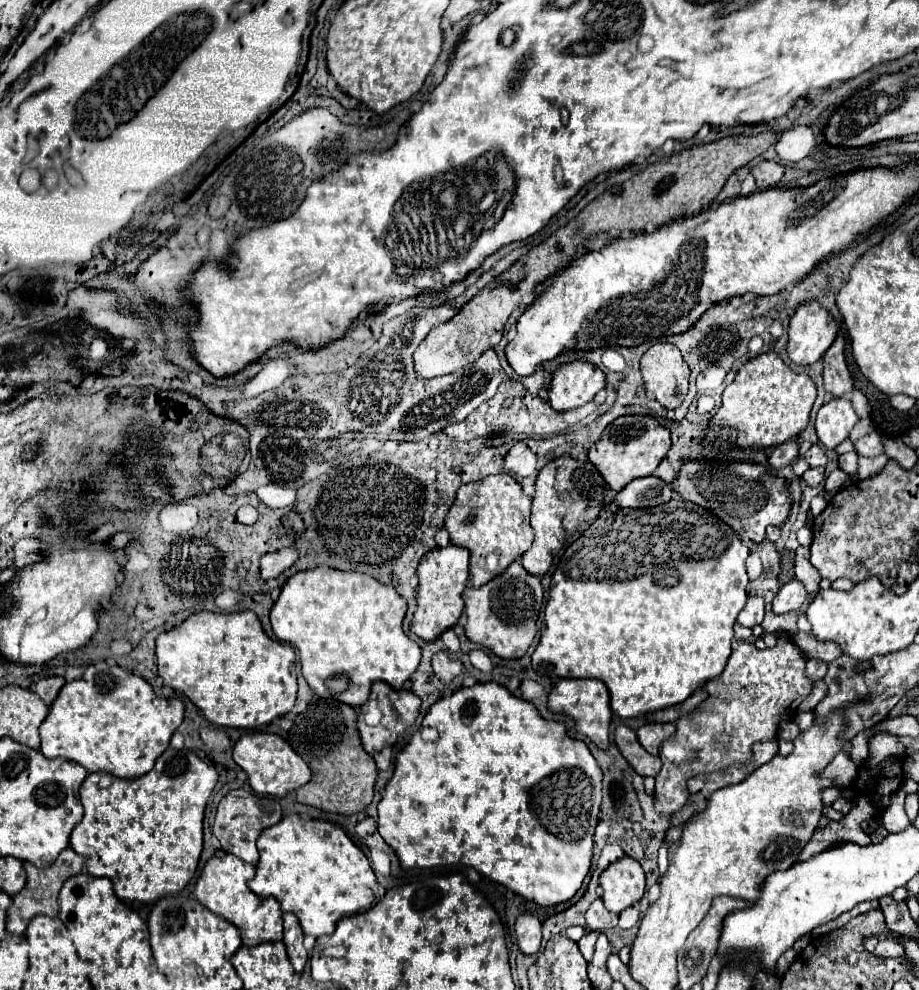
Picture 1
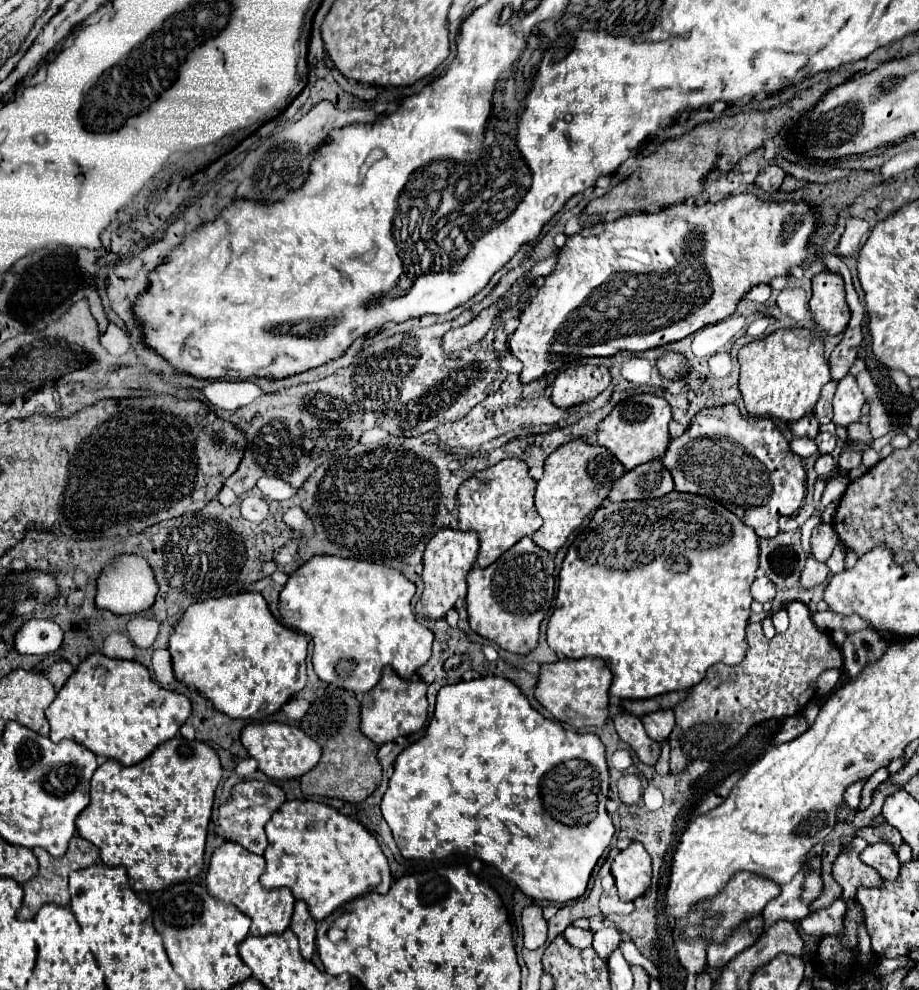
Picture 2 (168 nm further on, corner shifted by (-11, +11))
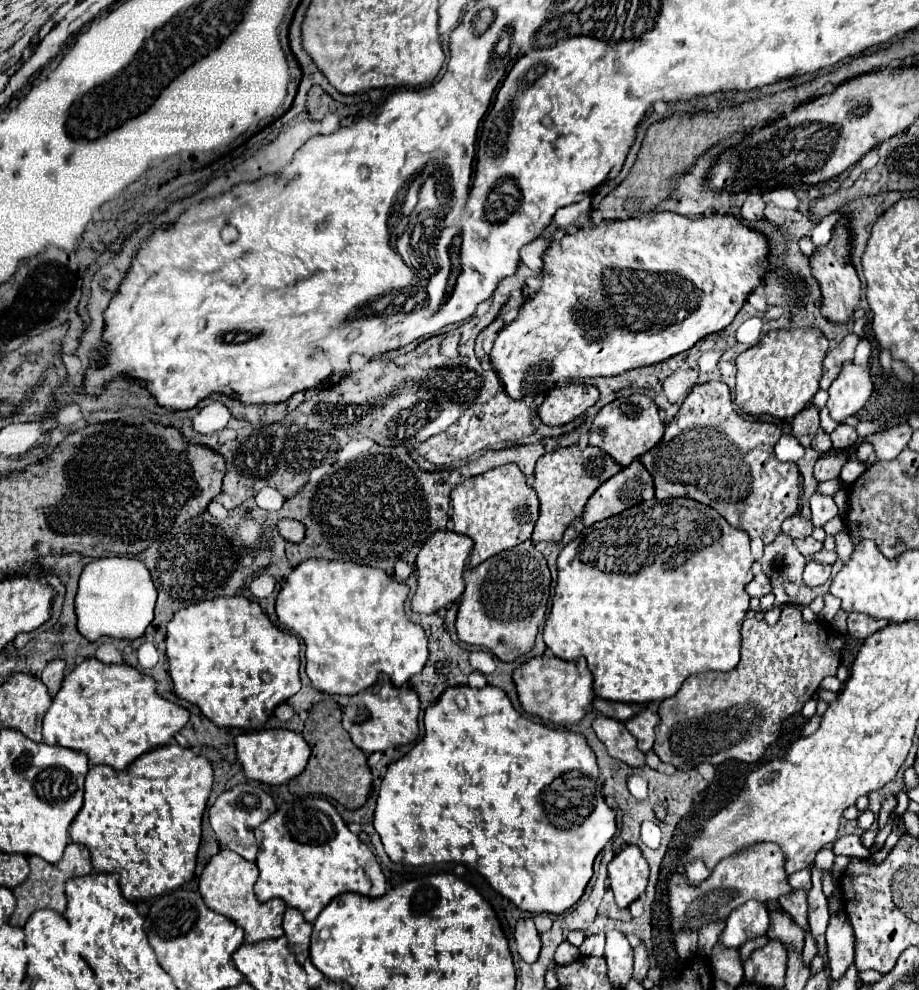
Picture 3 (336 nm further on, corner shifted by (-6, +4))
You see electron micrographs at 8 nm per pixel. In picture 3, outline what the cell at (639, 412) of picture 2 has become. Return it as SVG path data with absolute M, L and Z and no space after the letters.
M631 394L627 398L617 398L615 402L601 408L589 432L589 444L599 446L619 466L625 468L627 464L631 464L631 460L637 460L645 452L655 448L655 444L659 444L659 440L663 438L663 432L665 432L665 424L659 418L657 404L643 394Z

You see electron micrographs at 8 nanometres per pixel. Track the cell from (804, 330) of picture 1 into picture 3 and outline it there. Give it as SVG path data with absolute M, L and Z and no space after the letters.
M841 218L835 226L835 234L831 238L831 242L823 248L819 248L813 256L811 256L811 270L815 280L821 286L821 304L823 304L823 316L833 322L833 324L847 324L847 320L851 318L853 310L859 306L859 278L855 268L847 262L849 256L849 234L845 228L845 220Z

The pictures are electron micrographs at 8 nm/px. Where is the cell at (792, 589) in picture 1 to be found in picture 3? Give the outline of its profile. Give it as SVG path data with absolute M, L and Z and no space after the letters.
M807 562L805 572L803 572L803 582L813 588L813 586L825 584L829 576L831 576L831 566L819 564L819 562Z

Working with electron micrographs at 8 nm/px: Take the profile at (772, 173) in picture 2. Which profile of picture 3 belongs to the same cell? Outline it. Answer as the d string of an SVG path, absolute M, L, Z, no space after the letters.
M749 192L743 206L741 206L741 216L745 220L755 220L755 218L763 218L763 208L765 208L765 200L763 200L763 192Z

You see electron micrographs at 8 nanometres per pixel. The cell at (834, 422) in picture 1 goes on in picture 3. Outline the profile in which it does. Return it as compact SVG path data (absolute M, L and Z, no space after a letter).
M847 362L829 388L827 408L831 418L837 424L845 422L845 418L857 414L865 406L871 392L873 380L869 366L855 366L853 362Z

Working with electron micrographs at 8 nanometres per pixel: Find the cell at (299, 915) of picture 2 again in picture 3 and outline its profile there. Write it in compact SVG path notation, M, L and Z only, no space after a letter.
M287 908L285 918L283 918L283 930L289 940L289 948L303 964L309 958L309 940L313 932L313 924L303 918L303 914L297 908Z

